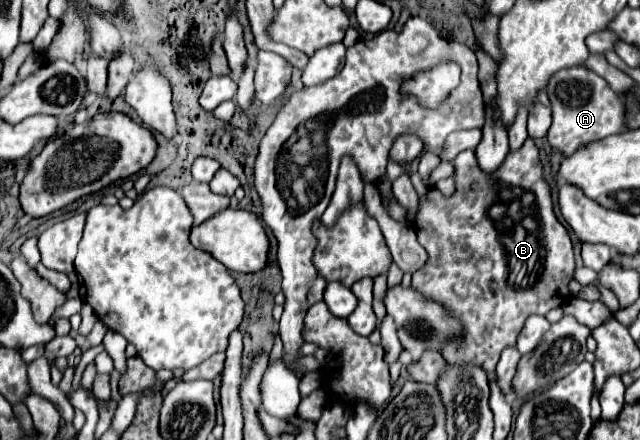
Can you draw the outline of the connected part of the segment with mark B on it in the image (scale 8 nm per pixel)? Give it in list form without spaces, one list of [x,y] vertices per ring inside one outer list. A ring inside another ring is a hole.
[[[531,138],[525,142],[525,148],[509,152],[505,164],[501,166],[501,174],[497,172],[497,176],[485,176],[485,172],[477,168],[473,150],[463,150],[457,154],[453,166],[453,196],[443,196],[437,188],[429,188],[427,194],[419,198],[419,208],[411,226],[429,258],[425,266],[413,274],[413,286],[427,298],[445,304],[465,324],[463,346],[455,348],[455,344],[451,344],[443,352],[443,358],[461,368],[479,366],[491,376],[499,362],[501,350],[515,346],[515,340],[531,314],[545,316],[549,310],[569,302],[569,282],[575,272],[573,246],[565,226],[555,218],[551,192],[543,180],[539,150]]]

